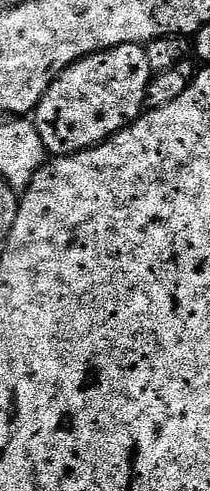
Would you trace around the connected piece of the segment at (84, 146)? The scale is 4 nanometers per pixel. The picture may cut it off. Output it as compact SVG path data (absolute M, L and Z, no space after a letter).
M137 42L121 44L90 54L62 70L33 111L35 127L45 144L48 155L80 154L82 150L90 150L91 147L98 146L107 138L124 130L129 123L144 113L152 73L149 60L145 56L145 49Z

